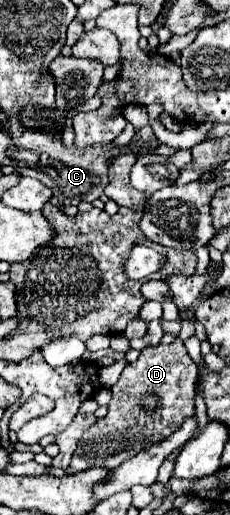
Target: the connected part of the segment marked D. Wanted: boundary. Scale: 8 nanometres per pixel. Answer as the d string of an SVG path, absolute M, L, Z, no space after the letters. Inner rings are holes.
M174 339L170 345L160 343L156 347L144 347L138 361L128 363L118 383L110 387L112 401L108 403L108 415L104 419L98 419L96 425L92 425L84 433L66 473L74 475L90 467L114 469L136 453L168 439L174 431L182 427L188 417L196 415L196 381L196 363L186 353L182 339ZM146 395L156 399L156 407L146 409L142 405Z

